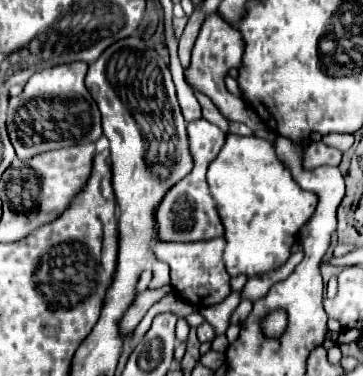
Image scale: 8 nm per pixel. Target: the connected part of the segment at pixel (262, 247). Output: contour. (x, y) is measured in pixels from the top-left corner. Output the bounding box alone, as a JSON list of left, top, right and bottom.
[208,135,318,277]

